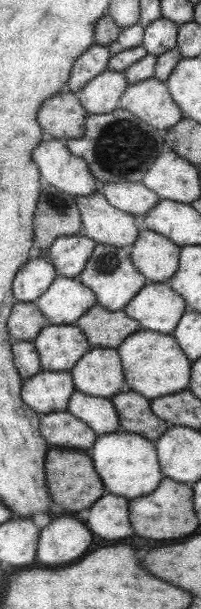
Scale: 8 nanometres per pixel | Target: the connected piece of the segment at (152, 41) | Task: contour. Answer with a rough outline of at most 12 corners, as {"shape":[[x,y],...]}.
{"shape":[[166,18],[143,28],[142,46],[158,56],[176,45],[178,25]]}

